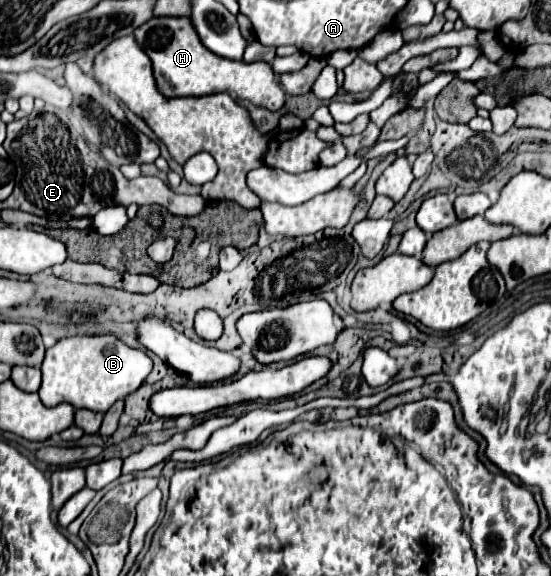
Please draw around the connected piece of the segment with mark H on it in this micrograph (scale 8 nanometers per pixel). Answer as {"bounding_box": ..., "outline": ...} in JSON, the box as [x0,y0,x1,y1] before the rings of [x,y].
{"bounding_box":[134,16,286,110],"outline":[[[154,16],[134,30],[134,38],[136,44],[152,60],[152,70],[154,70],[158,90],[168,98],[228,92],[232,98],[248,100],[254,106],[262,106],[268,110],[280,110],[284,106],[286,94],[282,86],[276,82],[274,72],[266,62],[248,64],[248,62],[232,62],[228,58],[216,56],[214,52],[204,48],[190,18]]]}

